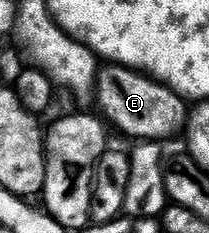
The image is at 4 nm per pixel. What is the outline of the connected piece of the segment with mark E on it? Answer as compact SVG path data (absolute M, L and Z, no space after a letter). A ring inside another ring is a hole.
M114 62L100 67L93 96L99 99L98 111L108 121L111 119L125 135L136 136L135 140L139 142L166 141L166 136L173 132L182 133L189 119L188 101L179 93L134 68L124 68Z

